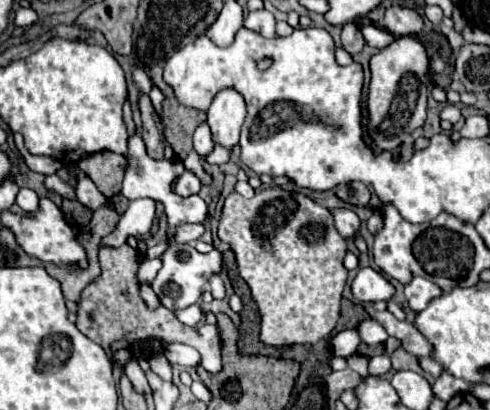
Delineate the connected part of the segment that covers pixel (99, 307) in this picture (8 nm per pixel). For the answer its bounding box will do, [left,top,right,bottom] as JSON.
[77,243,221,373]

